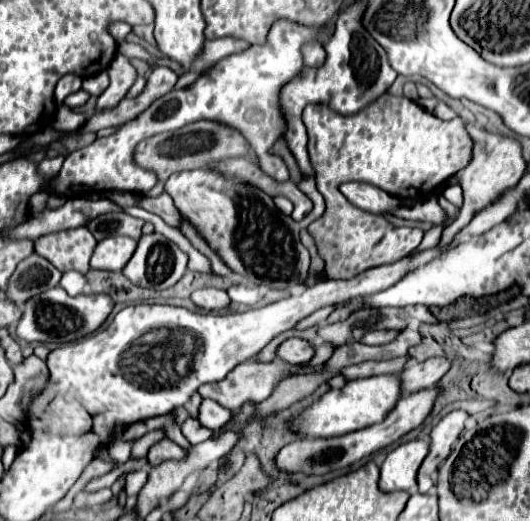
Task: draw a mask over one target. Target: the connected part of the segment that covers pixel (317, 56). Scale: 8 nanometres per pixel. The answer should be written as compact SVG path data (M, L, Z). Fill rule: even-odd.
M307 43L303 47L303 65L305 67L321 67L325 63L325 49L321 43Z

